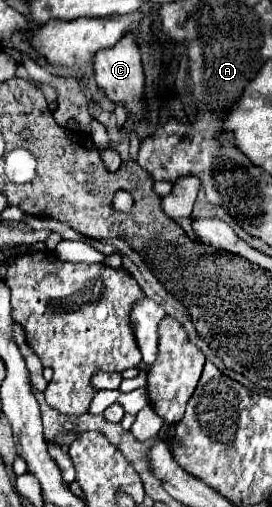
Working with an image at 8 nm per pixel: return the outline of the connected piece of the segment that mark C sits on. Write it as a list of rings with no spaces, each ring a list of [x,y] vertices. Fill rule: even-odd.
[[[123,34],[123,38],[105,50],[99,50],[93,58],[93,70],[95,70],[95,80],[99,84],[99,88],[103,88],[107,92],[107,98],[117,102],[117,104],[127,104],[129,108],[129,118],[133,120],[141,120],[145,114],[143,108],[143,68],[141,68],[141,56],[139,56],[139,48],[133,40],[133,34]]]

